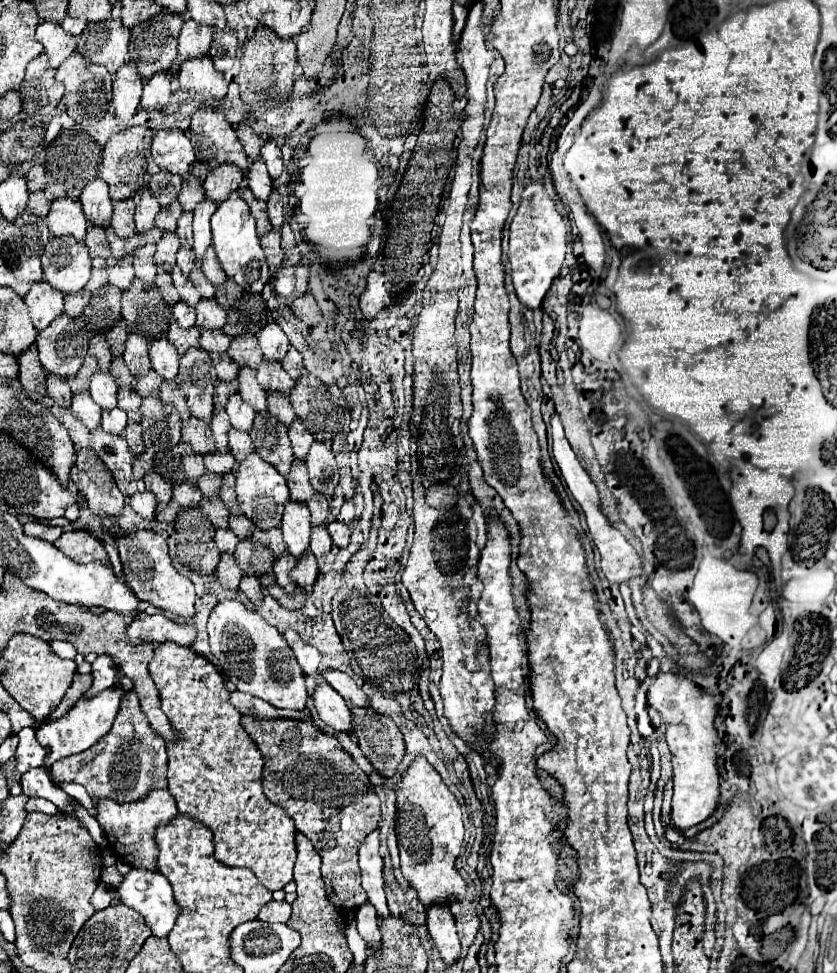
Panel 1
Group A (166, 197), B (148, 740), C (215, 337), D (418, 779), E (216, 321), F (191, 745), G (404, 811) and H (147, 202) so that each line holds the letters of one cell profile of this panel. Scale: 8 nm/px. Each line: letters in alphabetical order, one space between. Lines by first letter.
A
B
C
D G
E
F
H

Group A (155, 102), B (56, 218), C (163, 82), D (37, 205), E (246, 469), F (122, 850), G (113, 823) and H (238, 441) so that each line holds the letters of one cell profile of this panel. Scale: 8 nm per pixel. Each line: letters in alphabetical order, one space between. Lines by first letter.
A C
B
D
E
F G
H

